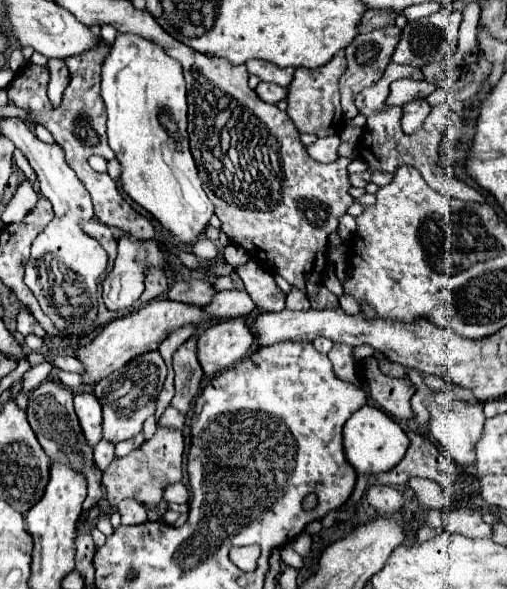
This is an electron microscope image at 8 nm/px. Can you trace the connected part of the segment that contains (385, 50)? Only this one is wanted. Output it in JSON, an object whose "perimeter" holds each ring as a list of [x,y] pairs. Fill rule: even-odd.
{"perimeter":[[[390,25],[390,27],[384,27],[384,29],[376,29],[372,33],[366,33],[366,35],[358,35],[348,47],[346,47],[346,59],[348,59],[348,69],[344,71],[338,87],[340,87],[340,97],[342,97],[342,111],[344,111],[344,117],[346,119],[352,119],[358,115],[358,109],[354,105],[354,97],[374,85],[380,77],[382,77],[382,71],[386,69],[388,61],[392,59],[392,53],[396,49],[400,41],[400,29],[396,25]]]}

